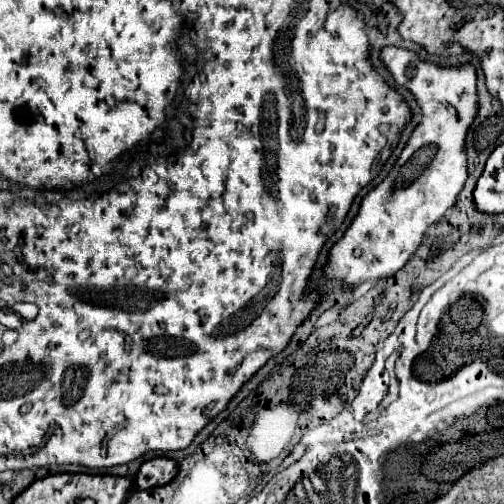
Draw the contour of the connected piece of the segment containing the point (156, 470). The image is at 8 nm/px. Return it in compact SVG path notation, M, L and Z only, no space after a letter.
M155 457L141 465L133 477L135 489L151 489L155 485L165 485L177 475L177 463L167 457Z

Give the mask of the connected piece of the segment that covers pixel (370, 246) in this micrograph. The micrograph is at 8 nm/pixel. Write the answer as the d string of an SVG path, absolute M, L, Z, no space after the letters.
M385 47L381 51L381 63L395 79L397 87L405 87L413 93L415 101L421 107L421 121L413 129L405 149L401 151L399 159L395 161L389 175L373 187L361 201L359 213L355 215L353 223L347 227L345 235L331 247L327 255L327 265L323 267L323 277L331 281L341 281L345 287L353 289L365 281L379 281L395 275L407 259L417 251L421 245L423 233L433 225L445 211L455 203L459 191L467 179L467 159L465 159L465 133L477 113L477 75L475 67L437 67L427 61L421 61L413 51L399 49L399 47Z

